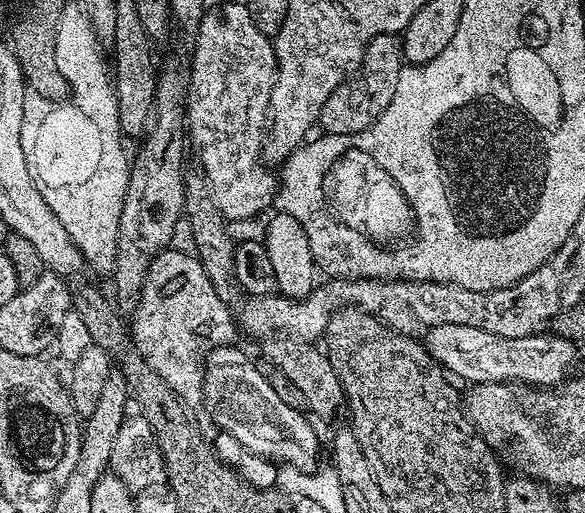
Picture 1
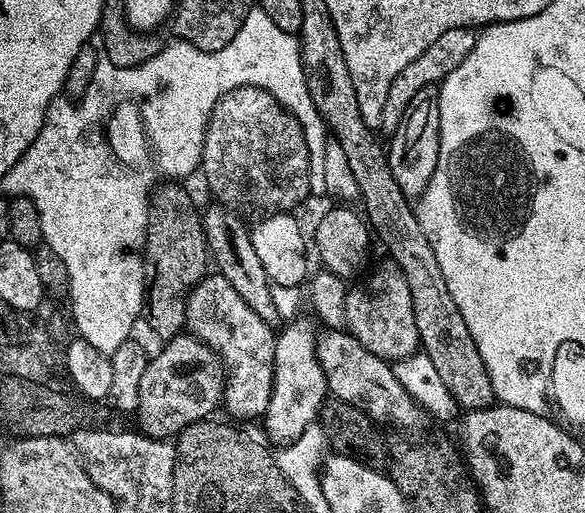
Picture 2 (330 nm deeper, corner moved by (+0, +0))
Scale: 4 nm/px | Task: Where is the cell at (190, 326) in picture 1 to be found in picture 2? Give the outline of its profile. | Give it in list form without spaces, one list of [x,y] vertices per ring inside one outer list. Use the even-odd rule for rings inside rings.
[[[218,274],[203,276],[198,286],[194,286],[186,302],[184,323],[191,335],[206,342],[206,346],[220,355],[226,373],[223,411],[228,411],[233,416],[233,421],[263,417],[270,406],[270,394],[274,386],[274,346],[277,333],[273,325],[258,318],[258,314],[246,304],[238,290],[234,290],[234,286],[230,286],[230,282]]]

